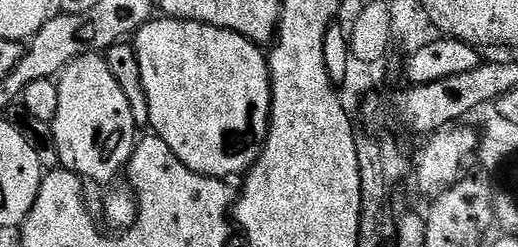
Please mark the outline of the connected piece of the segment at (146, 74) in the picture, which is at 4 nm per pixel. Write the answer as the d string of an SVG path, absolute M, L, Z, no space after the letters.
M156 17L147 23L133 37L133 46L137 53L137 61L141 65L141 81L145 85L145 97L149 101L149 121L150 130L173 149L173 153L186 165L189 170L197 172L199 175L207 175L210 179L230 180L230 175L242 176L250 171L263 151L263 146L267 140L267 130L271 124L271 69L268 56L260 44L252 39L246 39L236 31L223 31L213 25L204 23L194 23L188 19L173 19L170 17Z

